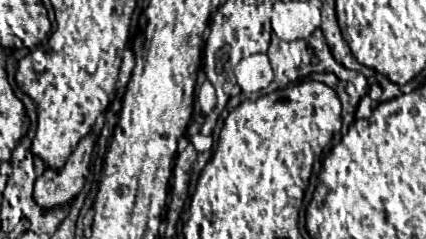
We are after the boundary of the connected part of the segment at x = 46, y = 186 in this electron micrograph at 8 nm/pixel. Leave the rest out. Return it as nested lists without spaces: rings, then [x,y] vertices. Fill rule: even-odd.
[[[93,131],[87,133],[61,169],[47,167],[45,173],[37,177],[35,201],[43,209],[65,205],[81,191],[81,187],[85,185],[85,175],[89,173],[89,161],[91,161],[95,139],[97,135]]]

